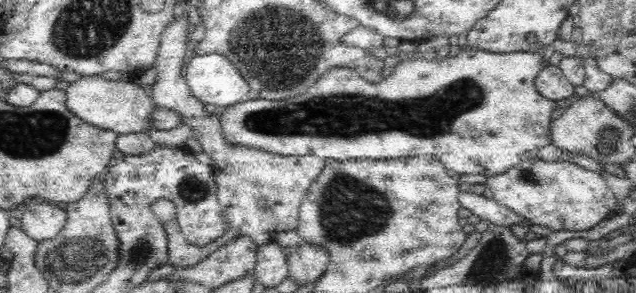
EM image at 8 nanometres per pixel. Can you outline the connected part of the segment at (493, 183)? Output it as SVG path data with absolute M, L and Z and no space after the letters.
M536 158L534 161L523 159L499 175L486 179L485 187L489 187L492 198L499 204L508 207L517 215L528 219L532 225L549 227L551 231L581 231L595 227L599 221L614 215L617 205L615 194L609 189L599 172L587 170L569 161L557 160L547 162Z

